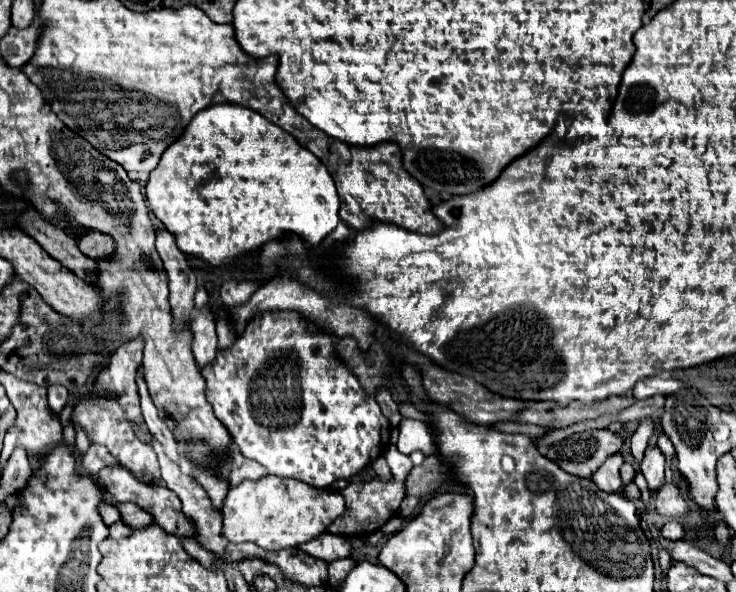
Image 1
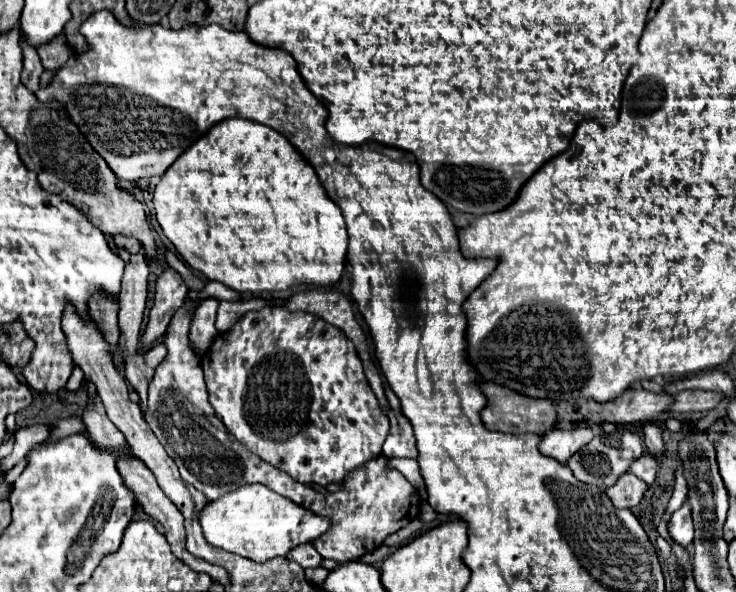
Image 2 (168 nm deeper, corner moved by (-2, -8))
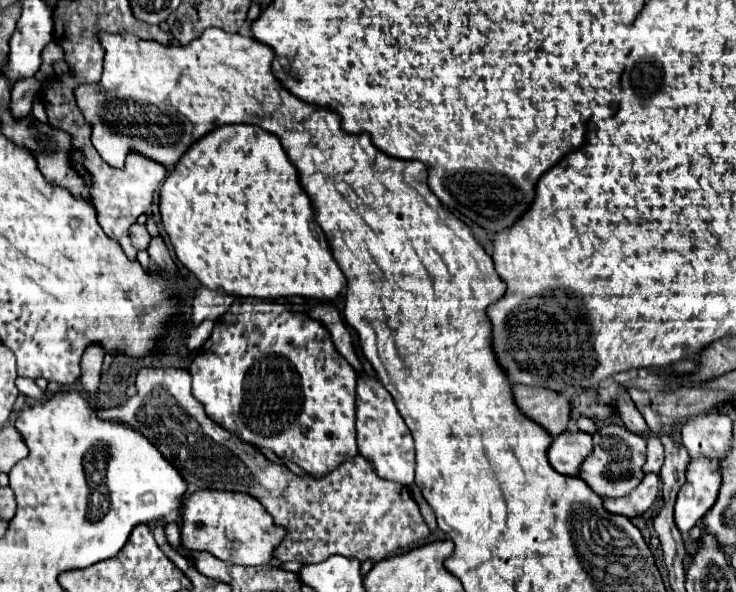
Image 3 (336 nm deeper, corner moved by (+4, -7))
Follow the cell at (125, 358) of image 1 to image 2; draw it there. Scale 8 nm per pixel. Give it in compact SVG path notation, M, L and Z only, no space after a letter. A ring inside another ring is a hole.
M166 270L158 282L156 282L156 298L154 306L150 310L150 320L146 326L146 332L142 336L144 344L152 344L158 336L162 336L172 320L172 316L178 312L180 304L184 304L188 294L188 286L180 278L178 272Z

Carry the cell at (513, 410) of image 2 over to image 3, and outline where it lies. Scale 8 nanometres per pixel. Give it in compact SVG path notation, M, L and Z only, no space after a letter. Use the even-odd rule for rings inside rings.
M512 385L514 403L530 421L544 427L552 437L566 431L570 421L570 403L556 391L542 387Z

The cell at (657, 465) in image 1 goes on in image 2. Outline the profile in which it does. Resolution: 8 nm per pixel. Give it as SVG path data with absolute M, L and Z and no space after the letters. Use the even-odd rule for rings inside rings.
M648 422L644 426L644 444L646 444L646 448L648 448L650 454L662 454L664 442L662 442L662 430L660 430L660 426L656 426L652 422Z

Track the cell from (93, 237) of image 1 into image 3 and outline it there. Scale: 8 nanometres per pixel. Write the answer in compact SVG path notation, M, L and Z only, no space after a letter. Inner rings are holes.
M134 223L134 225L130 227L130 239L132 239L132 245L134 245L138 251L146 249L148 243L150 243L150 235L148 235L146 227L144 227L144 225L138 225L138 223Z

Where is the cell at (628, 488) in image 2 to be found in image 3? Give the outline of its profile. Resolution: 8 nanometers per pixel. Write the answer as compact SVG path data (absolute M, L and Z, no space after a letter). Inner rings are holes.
M648 473L640 485L624 497L606 497L606 509L610 509L612 513L620 513L626 517L636 517L642 515L658 497L658 481L660 477L654 473Z

